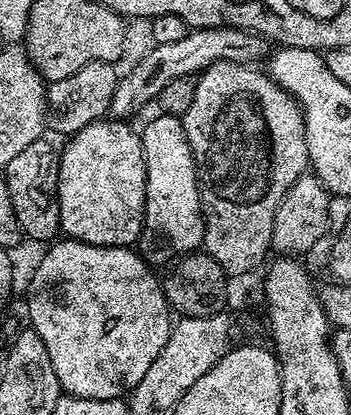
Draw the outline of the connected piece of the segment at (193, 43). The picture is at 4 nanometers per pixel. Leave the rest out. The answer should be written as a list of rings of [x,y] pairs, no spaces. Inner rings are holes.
[[[200,28],[188,31],[177,42],[155,44],[152,51],[145,55],[127,74],[126,72],[120,77],[118,86],[116,86],[113,94],[113,102],[111,103],[110,113],[116,119],[128,119],[141,108],[145,107],[149,102],[154,103],[161,92],[167,85],[167,82],[173,78],[181,76],[193,76],[208,68],[211,64],[215,64],[217,60],[237,61],[239,63],[251,64],[257,62],[263,54],[268,53],[268,41],[256,33],[238,28]]]

